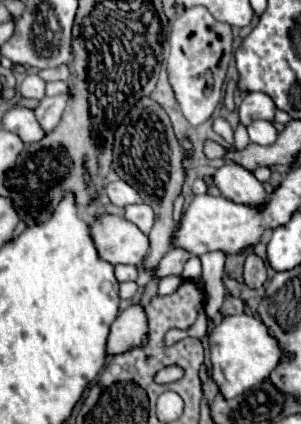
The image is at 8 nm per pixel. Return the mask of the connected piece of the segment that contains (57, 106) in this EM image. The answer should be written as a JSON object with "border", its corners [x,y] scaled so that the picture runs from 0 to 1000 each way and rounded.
{"border":[[[223,212],[223,217],[209,217],[209,222],[189,222],[189,226],[176,226],[176,231],[150,226],[150,231],[136,236],[130,255],[116,255],[116,274],[123,274],[130,292],[136,292],[156,311],[169,311],[169,307],[203,288],[203,274],[209,274],[209,259],[216,259],[229,231],[236,231],[236,212]]]}

